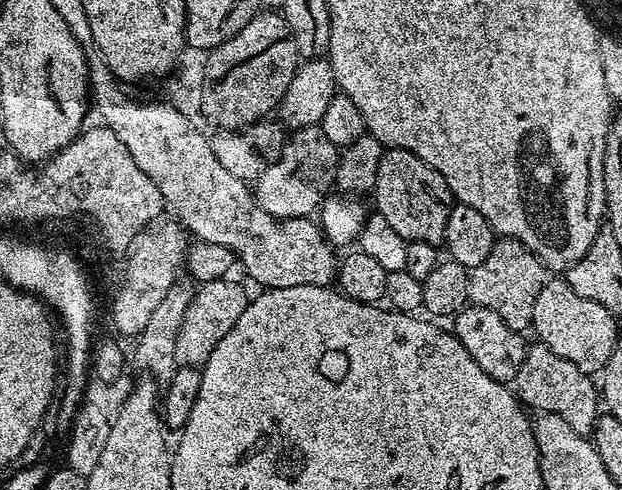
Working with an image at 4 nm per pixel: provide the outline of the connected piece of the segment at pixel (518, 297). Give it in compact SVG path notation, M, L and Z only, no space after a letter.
M499 238L494 244L492 253L480 261L480 265L469 268L468 300L473 306L492 309L508 325L508 329L529 332L532 327L532 309L536 305L536 297L540 297L540 289L544 289L548 278L548 269L520 241Z

